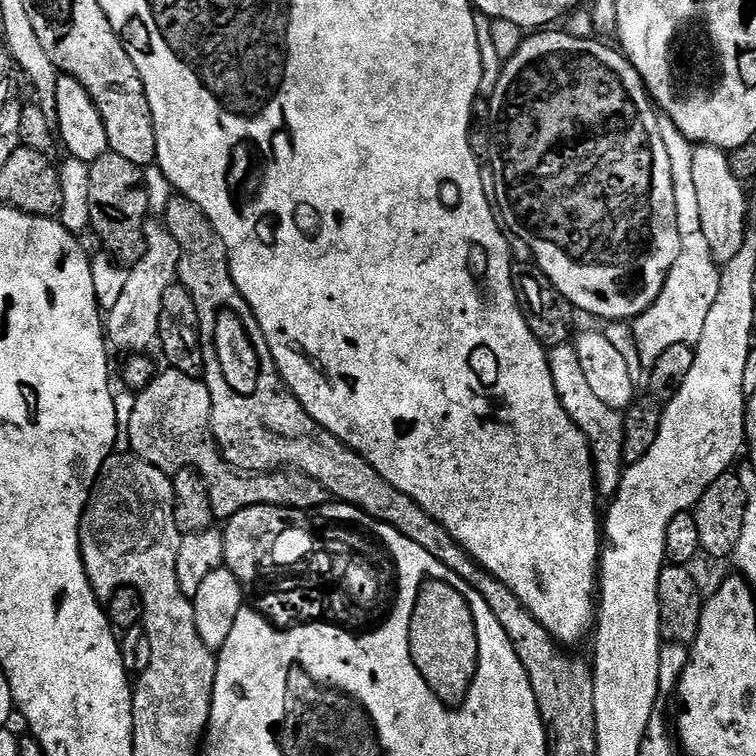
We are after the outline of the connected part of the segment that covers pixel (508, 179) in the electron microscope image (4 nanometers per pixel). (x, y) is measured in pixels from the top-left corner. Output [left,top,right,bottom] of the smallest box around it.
[492,30,678,322]

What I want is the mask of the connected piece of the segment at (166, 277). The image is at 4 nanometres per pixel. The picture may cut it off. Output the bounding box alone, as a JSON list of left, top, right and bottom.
[106,222,179,354]

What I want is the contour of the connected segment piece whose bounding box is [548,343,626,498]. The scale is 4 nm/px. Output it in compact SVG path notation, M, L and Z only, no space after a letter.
M571 343L560 344L557 348L548 352L550 362L550 374L554 378L554 386L558 390L558 398L570 414L572 421L583 430L588 436L588 444L592 448L592 465L596 468L596 490L601 497L611 498L615 496L618 486L624 477L624 416L617 409L606 406L606 402L601 402L594 395L594 390L590 387L590 382L586 382L586 374L582 374L582 362L578 360L578 354Z

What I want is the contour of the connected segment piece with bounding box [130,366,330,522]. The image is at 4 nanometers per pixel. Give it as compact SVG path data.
M168 366L157 371L156 377L136 396L134 414L130 414L131 455L158 466L158 470L174 474L192 468L210 490L210 506L216 520L225 522L240 510L252 506L276 506L297 510L315 510L329 503L328 491L317 480L284 470L263 474L241 474L224 461L212 433L210 390L203 379L182 374Z

